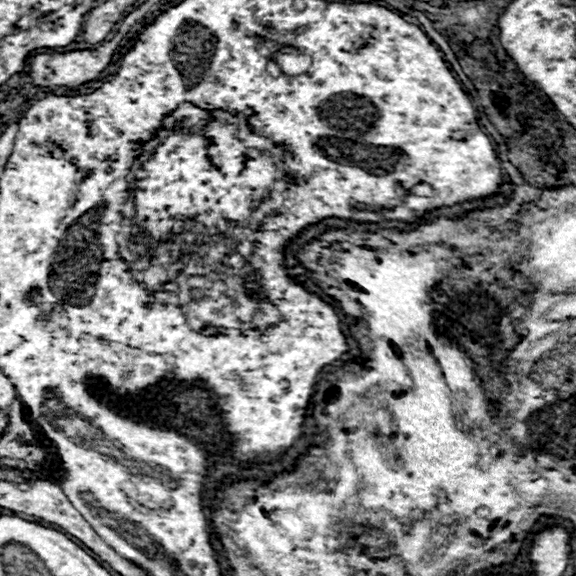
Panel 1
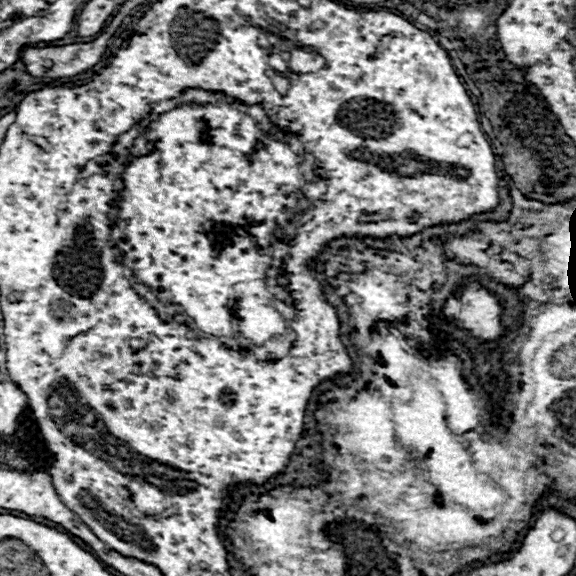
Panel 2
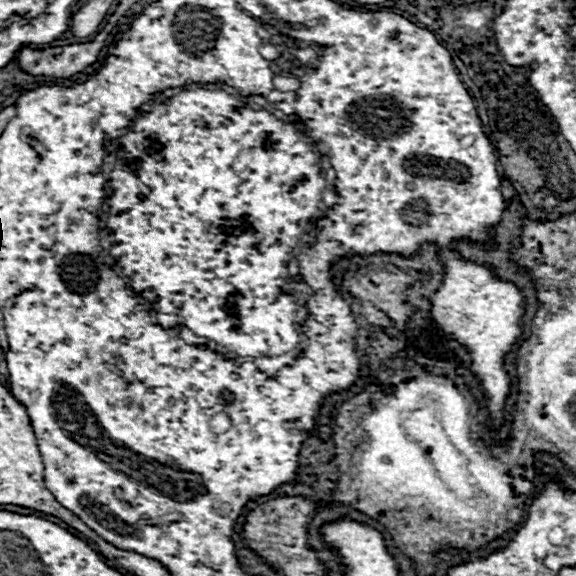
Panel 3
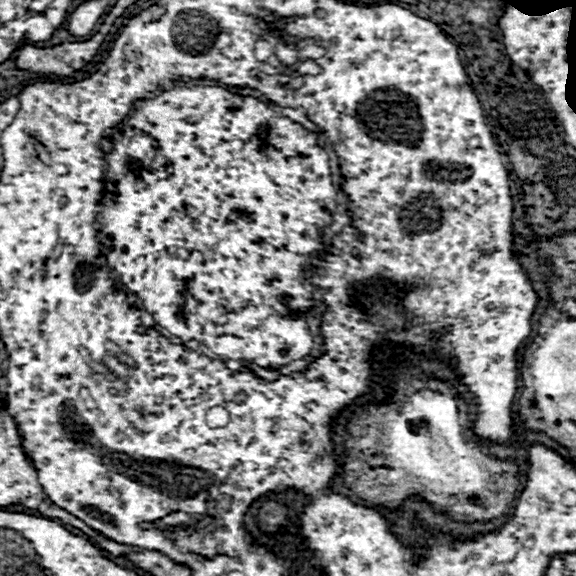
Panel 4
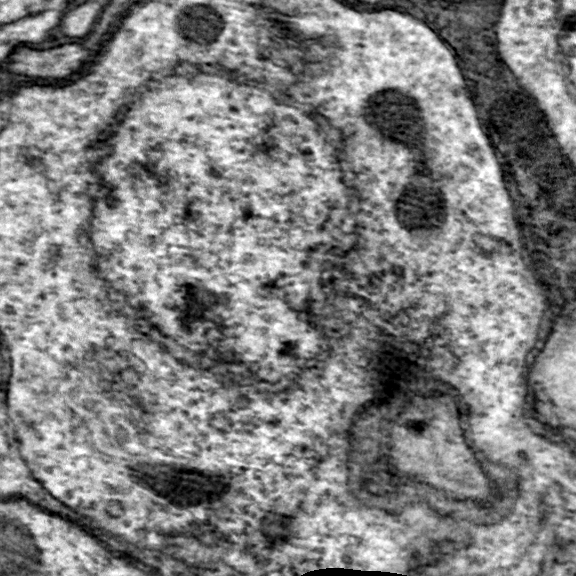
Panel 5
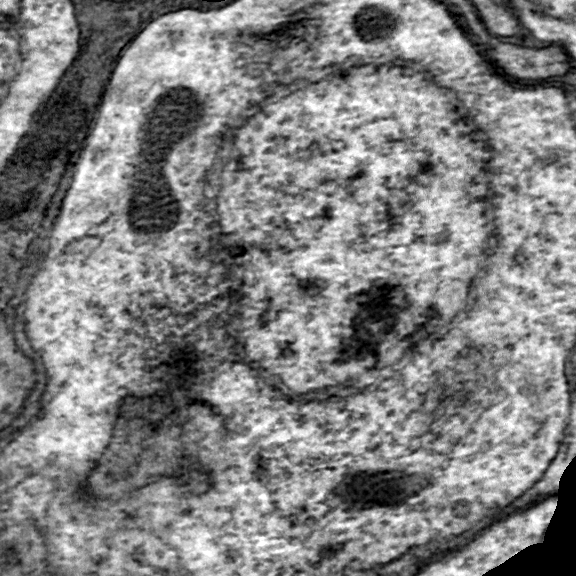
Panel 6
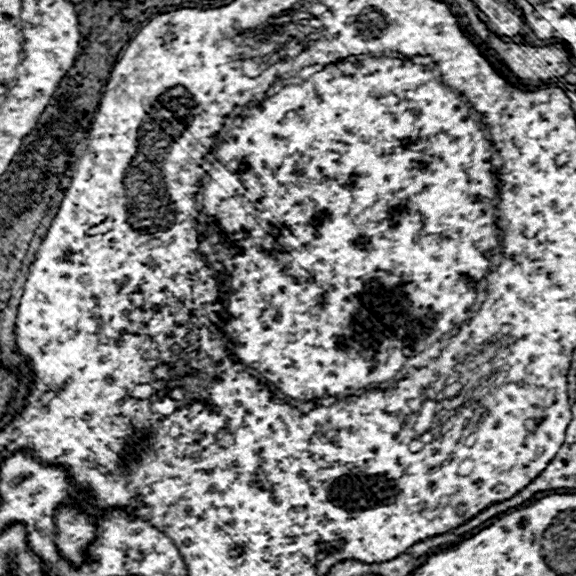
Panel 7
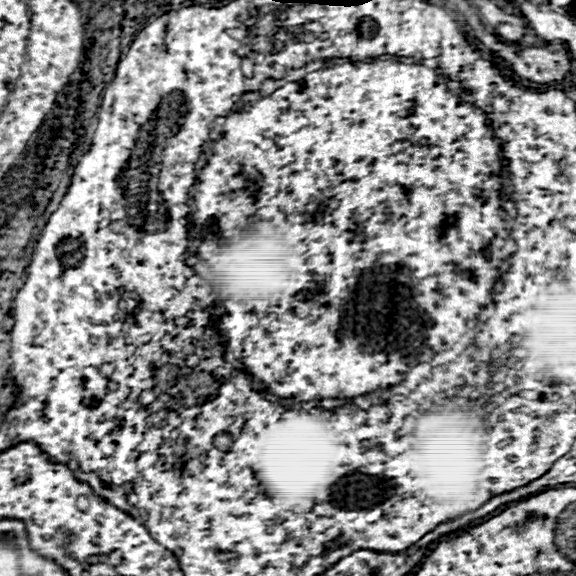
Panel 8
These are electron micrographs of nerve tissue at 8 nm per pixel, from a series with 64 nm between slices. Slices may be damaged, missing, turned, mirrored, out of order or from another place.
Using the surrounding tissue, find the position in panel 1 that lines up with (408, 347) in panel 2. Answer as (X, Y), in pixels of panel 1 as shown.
(415, 342)

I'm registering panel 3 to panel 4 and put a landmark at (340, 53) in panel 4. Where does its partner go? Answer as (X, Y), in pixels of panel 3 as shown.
(342, 57)

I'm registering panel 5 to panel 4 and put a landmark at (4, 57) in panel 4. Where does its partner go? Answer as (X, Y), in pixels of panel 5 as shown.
(2, 60)

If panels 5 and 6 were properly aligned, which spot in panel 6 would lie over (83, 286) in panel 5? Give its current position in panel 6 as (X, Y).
(492, 286)

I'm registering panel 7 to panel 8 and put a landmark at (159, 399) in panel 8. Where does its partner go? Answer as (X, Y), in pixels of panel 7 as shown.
(157, 395)

